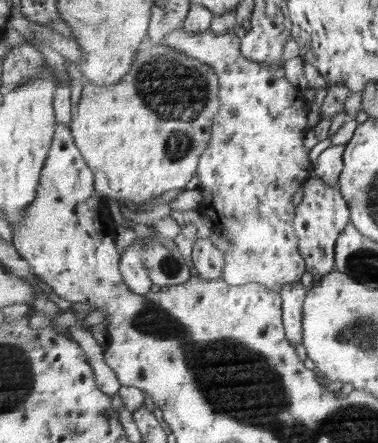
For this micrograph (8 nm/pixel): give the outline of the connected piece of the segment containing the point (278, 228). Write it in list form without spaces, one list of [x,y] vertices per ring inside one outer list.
[[[181,28],[166,35],[164,42],[182,54],[211,65],[220,79],[222,106],[214,119],[211,143],[198,163],[198,189],[203,198],[197,209],[214,221],[221,234],[225,233],[225,270],[221,278],[231,285],[262,283],[271,291],[282,293],[285,284],[300,282],[307,271],[294,227],[297,209],[291,199],[315,171],[309,159],[310,149],[305,148],[310,102],[303,98],[303,89],[289,83],[285,69],[277,70],[268,63],[243,57],[242,41],[234,31],[216,34],[209,29],[193,33]]]

